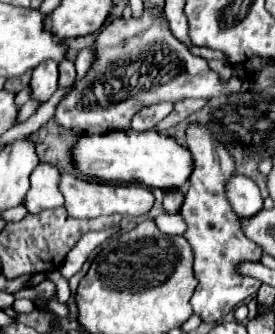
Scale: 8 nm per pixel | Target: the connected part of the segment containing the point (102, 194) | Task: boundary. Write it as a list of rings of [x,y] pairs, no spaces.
[[[72,174],[60,176],[60,192],[66,198],[66,210],[72,218],[98,218],[98,216],[110,216],[110,214],[122,214],[122,216],[144,216],[150,212],[154,204],[154,194],[150,188],[142,184],[104,184],[104,182],[88,182],[82,178],[76,178]]]

